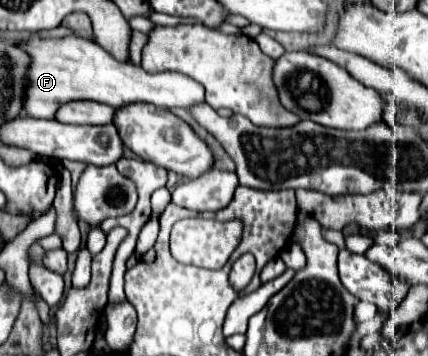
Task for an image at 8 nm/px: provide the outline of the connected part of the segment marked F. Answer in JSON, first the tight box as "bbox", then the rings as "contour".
{"bbox":[16,35,204,119],"contour":[[[68,35],[62,39],[24,39],[16,45],[30,57],[30,65],[26,71],[26,91],[22,101],[24,113],[30,117],[52,119],[58,105],[76,99],[106,103],[114,109],[136,101],[154,103],[164,109],[190,109],[190,105],[204,101],[204,89],[198,81],[178,73],[150,75],[138,65],[116,61],[96,41],[80,39],[76,35]]]}

